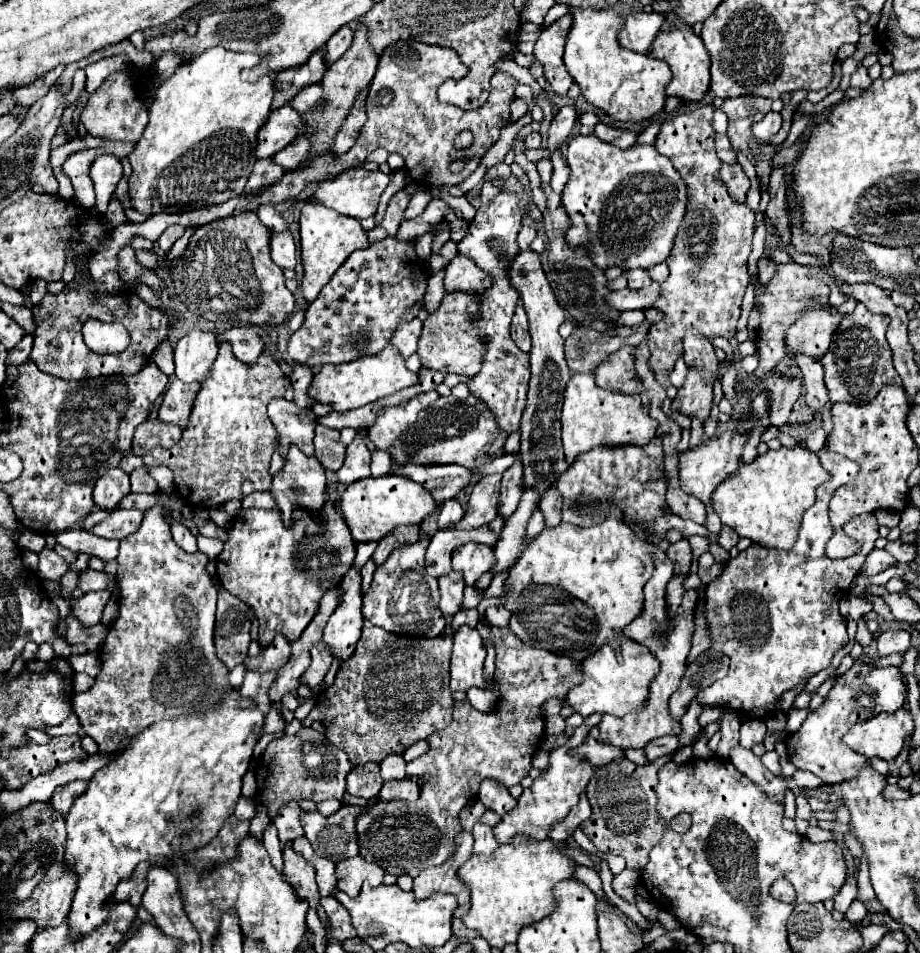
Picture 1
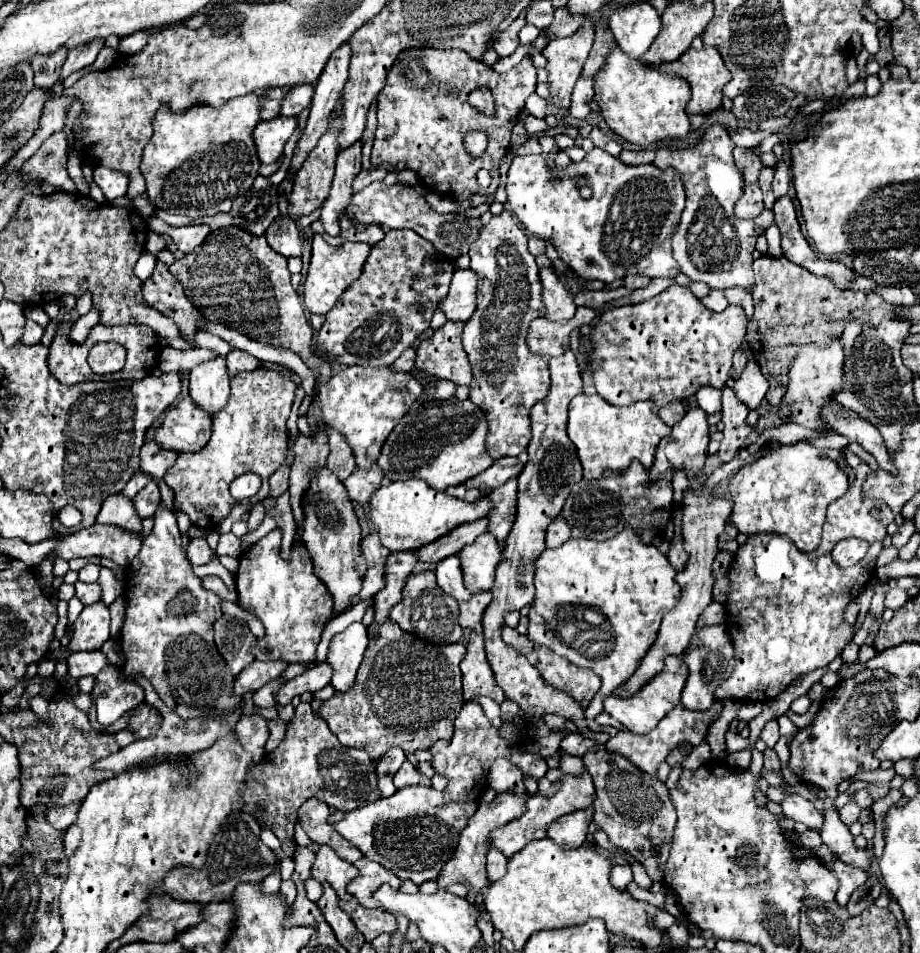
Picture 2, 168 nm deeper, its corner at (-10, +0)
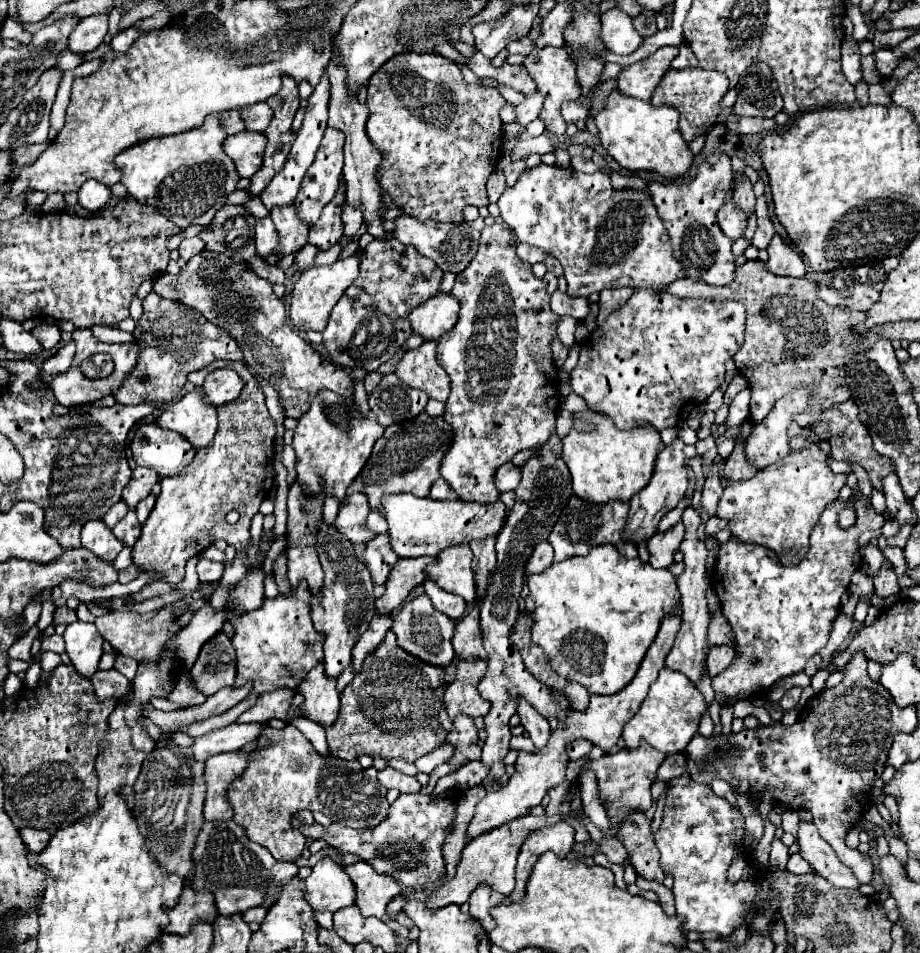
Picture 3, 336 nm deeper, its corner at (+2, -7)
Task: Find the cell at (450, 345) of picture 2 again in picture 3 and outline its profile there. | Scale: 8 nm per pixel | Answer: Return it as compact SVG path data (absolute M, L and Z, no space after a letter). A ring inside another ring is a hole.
M426 340L416 350L408 350L396 366L398 378L428 392L430 398L446 400L450 394L450 378L436 360L436 340Z

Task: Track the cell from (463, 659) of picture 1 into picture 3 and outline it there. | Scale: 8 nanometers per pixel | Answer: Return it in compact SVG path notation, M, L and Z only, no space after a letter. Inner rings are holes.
M456 660L454 666L456 666L456 678L454 682L446 684L446 694L444 694L444 704L450 720L454 720L454 716L458 714L468 714L470 718L486 716L490 710L490 702L484 700L476 690L482 672L486 672L486 662Z

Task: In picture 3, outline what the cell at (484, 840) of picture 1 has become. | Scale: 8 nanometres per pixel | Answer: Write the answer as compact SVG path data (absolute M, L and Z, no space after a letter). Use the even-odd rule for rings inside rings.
M482 884L478 886L472 894L470 894L470 916L476 918L486 930L494 928L494 920L490 920L490 914L488 910L494 906L494 904L500 904L504 900L502 894L498 894L496 890L492 890L488 884Z

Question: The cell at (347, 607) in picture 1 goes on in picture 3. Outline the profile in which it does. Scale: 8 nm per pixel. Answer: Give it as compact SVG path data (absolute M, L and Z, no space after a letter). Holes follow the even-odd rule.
M318 662L312 672L308 672L308 676L298 686L298 692L306 698L300 706L306 718L318 724L332 724L336 720L340 692L336 686L336 678L326 674L322 662Z

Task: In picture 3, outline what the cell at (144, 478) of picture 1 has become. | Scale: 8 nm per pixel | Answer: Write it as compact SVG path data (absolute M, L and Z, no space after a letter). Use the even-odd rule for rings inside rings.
M128 510L128 514L112 528L114 536L118 536L118 540L122 540L126 546L132 546L138 540L140 530L142 530L142 524L136 518L136 510Z

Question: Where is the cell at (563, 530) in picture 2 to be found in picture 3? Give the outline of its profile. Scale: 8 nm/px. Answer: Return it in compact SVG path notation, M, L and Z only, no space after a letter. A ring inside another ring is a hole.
M544 540L540 544L536 544L532 556L530 556L530 564L526 564L526 572L534 574L534 572L542 572L546 570L554 560L554 550L550 548L550 544Z

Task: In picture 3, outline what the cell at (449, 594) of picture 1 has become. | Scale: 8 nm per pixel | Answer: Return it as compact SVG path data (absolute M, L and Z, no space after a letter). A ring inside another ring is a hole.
M474 606L468 614L464 614L454 628L452 638L454 650L458 658L486 658L486 650L482 646L482 636L478 636L478 606Z

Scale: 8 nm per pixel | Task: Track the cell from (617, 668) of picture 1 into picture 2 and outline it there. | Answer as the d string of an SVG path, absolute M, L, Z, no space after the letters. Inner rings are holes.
M666 657L666 667L660 675L656 675L648 685L644 685L636 695L632 695L630 699L620 699L616 695L610 695L606 697L604 701L604 711L610 713L612 717L616 717L618 721L622 721L632 733L638 733L638 735L646 735L650 733L658 723L660 719L674 707L682 705L680 701L680 693L686 685L686 677L688 677L688 669L684 665L684 661L680 657Z

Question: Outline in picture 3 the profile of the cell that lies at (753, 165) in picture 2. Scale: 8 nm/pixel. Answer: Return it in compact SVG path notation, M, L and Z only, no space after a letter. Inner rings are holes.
M738 172L738 174L734 174L734 182L736 182L736 186L734 186L734 196L732 196L732 200L734 200L734 204L738 204L744 212L752 212L754 210L754 200L756 200L756 196L754 196L754 192L752 192L752 182L742 174L742 172Z

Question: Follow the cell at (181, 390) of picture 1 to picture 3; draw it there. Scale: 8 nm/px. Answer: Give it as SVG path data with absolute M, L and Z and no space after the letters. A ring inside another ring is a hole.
M156 422L142 424L134 430L130 450L138 466L154 468L160 476L180 474L196 454L190 440Z

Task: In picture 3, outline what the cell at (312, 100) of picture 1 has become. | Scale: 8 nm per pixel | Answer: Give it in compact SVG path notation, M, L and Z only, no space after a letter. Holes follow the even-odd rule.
M266 102L254 104L254 106L248 106L246 110L242 110L242 118L246 122L246 130L264 132L272 120L272 108Z

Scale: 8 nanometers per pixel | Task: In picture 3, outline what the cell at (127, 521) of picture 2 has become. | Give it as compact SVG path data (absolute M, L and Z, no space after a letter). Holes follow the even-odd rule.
M88 520L82 528L82 544L90 548L98 558L114 562L118 552L124 548L124 544L112 534L110 528L106 528L104 520Z

